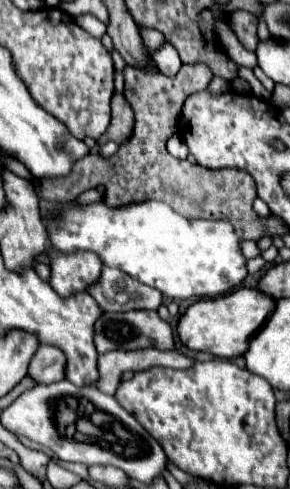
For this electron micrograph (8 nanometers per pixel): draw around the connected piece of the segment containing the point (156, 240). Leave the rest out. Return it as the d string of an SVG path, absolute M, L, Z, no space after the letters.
M144 201L124 209L108 209L104 203L88 207L74 203L62 217L50 217L48 229L56 249L64 253L90 249L108 267L118 267L172 299L218 297L234 291L248 275L248 259L242 255L232 223L186 219L162 201Z

